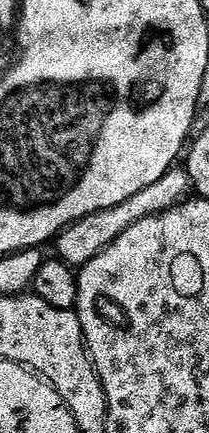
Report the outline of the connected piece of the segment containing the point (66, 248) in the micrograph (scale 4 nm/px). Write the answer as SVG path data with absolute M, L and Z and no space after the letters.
M174 167L169 169L155 183L151 183L143 191L131 195L123 203L119 203L110 209L101 209L98 213L89 213L85 217L73 222L57 234L55 238L56 256L74 267L86 265L99 251L103 251L118 235L143 217L149 217L152 213L161 213L164 209L171 209L182 199L188 198L191 193L188 172L184 168Z

